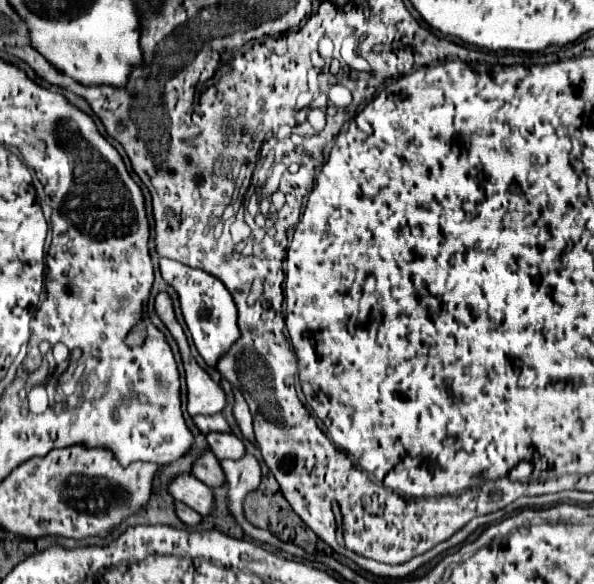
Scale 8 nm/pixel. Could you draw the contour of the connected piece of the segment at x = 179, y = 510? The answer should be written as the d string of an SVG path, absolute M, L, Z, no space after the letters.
M175 502L175 514L179 516L181 522L185 522L189 526L199 524L199 520L201 520L201 516L193 508L189 508L187 504L183 504L183 502Z

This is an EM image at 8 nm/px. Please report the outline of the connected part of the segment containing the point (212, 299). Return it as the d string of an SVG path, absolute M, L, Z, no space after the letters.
M161 258L159 270L163 280L173 286L173 290L179 296L179 306L185 318L185 324L191 332L193 344L207 366L215 366L217 358L229 350L229 346L239 338L239 326L237 326L237 308L229 294L229 290L211 274L203 270L195 270L183 264L177 264L175 260Z

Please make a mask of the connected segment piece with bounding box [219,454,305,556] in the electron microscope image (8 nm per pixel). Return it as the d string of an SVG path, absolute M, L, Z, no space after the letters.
M245 454L241 460L221 460L219 462L223 472L225 472L225 480L227 480L227 508L229 514L237 520L237 524L243 528L245 534L249 534L251 538L271 544L279 550L285 550L293 556L303 556L305 552L301 548L297 548L295 544L287 544L281 542L277 536L273 536L269 530L259 530L255 526L251 526L245 516L243 516L243 498L249 490L255 490L261 482L261 466L255 460L255 456Z

